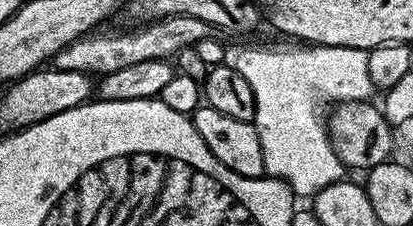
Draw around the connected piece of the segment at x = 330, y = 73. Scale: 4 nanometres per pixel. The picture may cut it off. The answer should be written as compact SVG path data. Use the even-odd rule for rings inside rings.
M287 44L247 46L233 65L253 88L255 127L261 140L263 168L278 178L292 195L313 196L334 182L344 181L345 167L331 146L323 106L365 102L373 94L367 51L340 46ZM331 102L331 103L330 103Z

